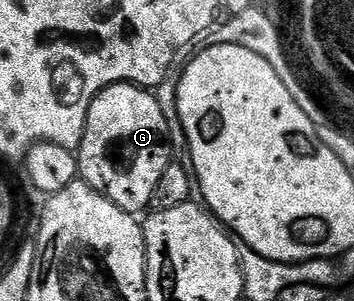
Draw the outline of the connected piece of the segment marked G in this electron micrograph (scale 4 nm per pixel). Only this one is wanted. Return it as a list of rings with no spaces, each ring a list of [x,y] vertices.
[[[115,82],[92,101],[78,151],[78,174],[102,196],[118,204],[118,208],[122,208],[127,214],[143,215],[151,207],[154,188],[158,188],[158,182],[162,180],[168,163],[173,158],[166,116],[162,116],[162,108],[151,89],[134,86],[131,82]]]

